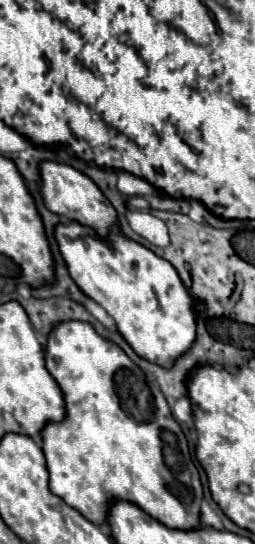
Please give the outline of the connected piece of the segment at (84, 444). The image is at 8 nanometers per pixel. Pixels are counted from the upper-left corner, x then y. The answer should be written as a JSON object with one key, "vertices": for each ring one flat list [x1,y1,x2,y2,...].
{"vertices":[[78,320,62,322,52,330,46,346,46,366,66,396,66,418,58,424,50,422,42,432,50,490,98,526,106,524,110,502,126,500,168,528,200,528,200,504,204,500,200,472,156,380,138,368,120,346,102,338,88,322]]}

